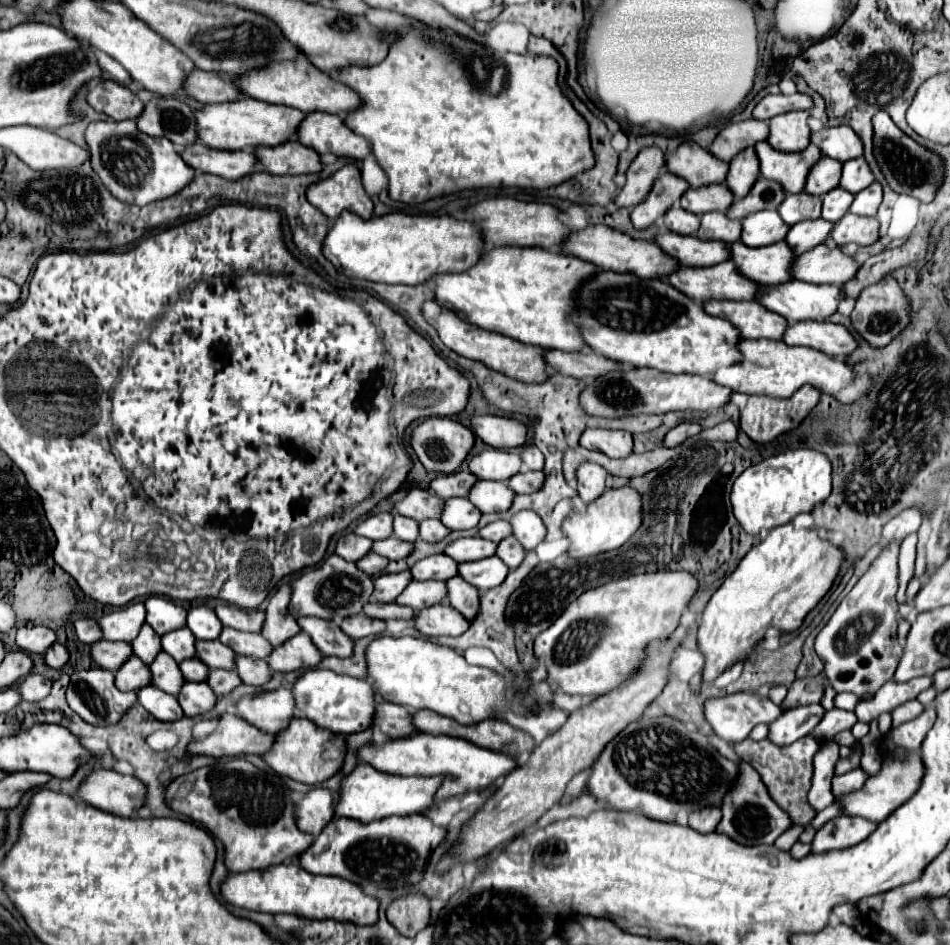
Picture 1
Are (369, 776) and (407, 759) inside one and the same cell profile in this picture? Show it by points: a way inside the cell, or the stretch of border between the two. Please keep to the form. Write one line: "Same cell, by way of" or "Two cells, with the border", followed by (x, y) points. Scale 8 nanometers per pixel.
Two cells, with the border (360, 762), (372, 765), (373, 767), (375, 767), (375, 769), (378, 769), (379, 771), (384, 771), (395, 775), (421, 776), (428, 778), (441, 777)

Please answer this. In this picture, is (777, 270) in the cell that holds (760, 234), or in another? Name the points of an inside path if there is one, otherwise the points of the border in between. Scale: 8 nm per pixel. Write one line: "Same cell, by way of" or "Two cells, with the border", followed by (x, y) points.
Two cells, with the border (740, 240), (744, 244), (747, 244), (747, 247), (754, 248), (766, 247), (767, 245), (785, 240)

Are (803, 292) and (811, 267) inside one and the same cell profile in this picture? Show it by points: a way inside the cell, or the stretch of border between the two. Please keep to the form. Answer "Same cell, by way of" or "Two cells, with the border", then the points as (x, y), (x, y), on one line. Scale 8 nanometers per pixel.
Two cells, with the border (792, 278), (798, 279), (800, 280), (800, 282), (816, 284), (833, 284), (842, 286)

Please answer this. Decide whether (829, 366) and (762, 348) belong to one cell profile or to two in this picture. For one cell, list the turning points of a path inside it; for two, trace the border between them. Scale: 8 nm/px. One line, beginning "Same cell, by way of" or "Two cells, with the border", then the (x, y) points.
Same cell, by way of (819, 356), (789, 360), (777, 356)

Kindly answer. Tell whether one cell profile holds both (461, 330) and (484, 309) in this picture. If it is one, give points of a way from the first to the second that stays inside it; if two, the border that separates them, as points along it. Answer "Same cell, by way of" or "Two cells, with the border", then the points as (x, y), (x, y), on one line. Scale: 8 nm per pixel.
Two cells, with the border (436, 301), (444, 308), (455, 311), (461, 319), (471, 323), (471, 325), (506, 335), (527, 345), (536, 345), (545, 352)

